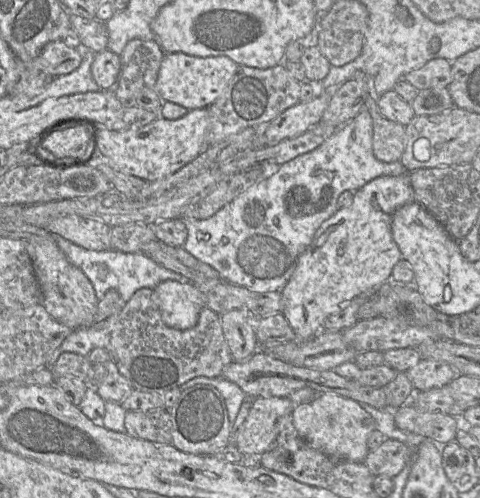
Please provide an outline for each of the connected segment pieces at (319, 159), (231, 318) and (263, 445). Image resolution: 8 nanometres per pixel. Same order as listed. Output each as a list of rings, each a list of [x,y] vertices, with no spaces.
[[[363,108],[353,119],[345,123],[334,135],[328,138],[316,149],[282,164],[274,175],[268,179],[260,180],[253,184],[250,188],[238,195],[232,202],[221,208],[213,216],[207,219],[196,219],[194,217],[182,218],[188,230],[188,236],[183,248],[201,262],[214,268],[219,273],[220,277],[228,283],[244,287],[254,292],[282,291],[294,273],[300,255],[309,247],[317,230],[339,209],[338,197],[342,192],[346,190],[357,191],[371,180],[380,176],[400,176],[407,173],[407,169],[400,160],[392,163],[386,163],[378,160],[374,156],[373,121],[369,111],[366,108]]]
[[[247,309],[231,310],[220,317],[223,334],[234,361],[245,361],[259,350],[255,318],[260,317]]]
[[[256,397],[238,430],[238,450],[243,455],[262,455],[278,437],[283,419],[292,416],[295,406],[287,397]]]

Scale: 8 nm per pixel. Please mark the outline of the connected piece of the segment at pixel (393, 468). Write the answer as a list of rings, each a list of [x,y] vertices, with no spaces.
[[[387,439],[375,450],[370,450],[364,464],[374,475],[394,478],[406,466],[410,466],[413,450],[406,444]]]

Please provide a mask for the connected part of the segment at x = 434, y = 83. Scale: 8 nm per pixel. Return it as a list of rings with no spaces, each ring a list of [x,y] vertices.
[[[435,58],[421,68],[405,74],[403,78],[419,91],[434,87],[447,87],[453,79],[451,67],[451,61]]]

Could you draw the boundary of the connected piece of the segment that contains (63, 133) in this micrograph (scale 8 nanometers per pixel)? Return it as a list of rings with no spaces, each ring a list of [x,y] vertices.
[[[76,126],[72,128],[63,129],[42,138],[39,144],[39,151],[42,149],[48,150],[57,159],[50,160],[66,160],[70,161],[73,158],[81,158],[90,156],[92,154],[92,146],[90,144],[90,133],[83,126]]]

